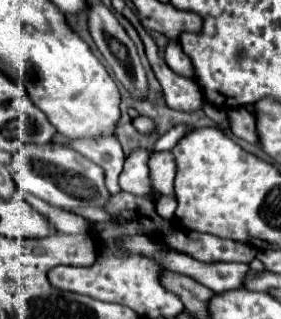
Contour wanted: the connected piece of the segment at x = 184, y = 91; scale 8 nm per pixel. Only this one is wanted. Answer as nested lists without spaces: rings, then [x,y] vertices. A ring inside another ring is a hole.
[[[135,27],[135,29],[145,45],[145,55],[149,59],[149,65],[151,65],[157,81],[161,83],[167,107],[171,107],[175,111],[185,111],[185,113],[201,109],[205,104],[205,99],[199,85],[193,79],[187,79],[187,77],[171,71],[167,67],[167,63],[163,61],[163,57],[157,53],[157,45],[147,35],[147,31],[143,27]]]

